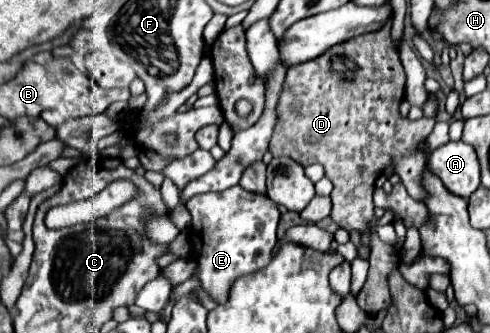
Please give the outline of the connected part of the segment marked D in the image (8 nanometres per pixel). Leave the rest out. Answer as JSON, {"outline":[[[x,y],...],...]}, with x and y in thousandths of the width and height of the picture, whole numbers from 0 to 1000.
{"outline":[[[798,66],[761,102],[716,114],[712,126],[671,144],[643,180],[590,204],[565,318],[569,366],[549,438],[557,468],[586,468],[618,498],[631,498],[639,486],[663,498],[663,523],[684,559],[676,577],[676,655],[696,685],[704,685],[708,697],[745,697],[749,673],[761,673],[753,835],[729,889],[729,913],[753,949],[765,949],[773,931],[798,913],[790,823],[814,787],[806,745],[782,733],[765,703],[765,541],[790,498],[802,492],[835,589],[847,601],[867,601],[871,571],[859,553],[867,462],[851,450],[851,432],[871,414],[888,378],[884,354],[843,366],[814,342],[827,216],[814,162],[798,132],[794,96]]]}

